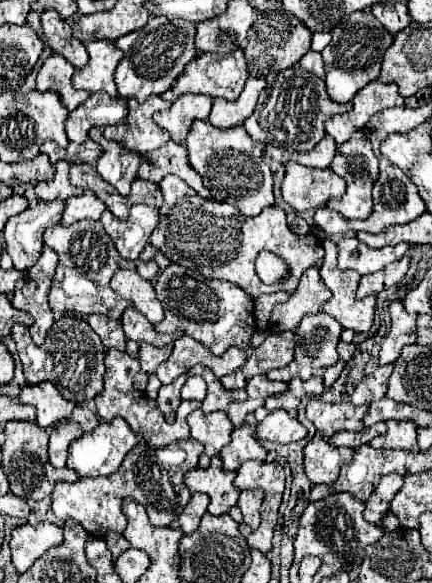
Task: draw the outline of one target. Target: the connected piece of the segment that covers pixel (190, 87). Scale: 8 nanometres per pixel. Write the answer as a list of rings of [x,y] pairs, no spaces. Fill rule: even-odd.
[[[236,49],[228,55],[218,55],[218,53],[202,53],[198,55],[194,61],[190,61],[184,69],[184,73],[176,79],[176,83],[172,85],[170,91],[162,93],[162,97],[166,101],[174,101],[176,97],[184,95],[184,93],[204,93],[210,97],[224,97],[224,99],[236,99],[242,93],[242,77],[244,83],[248,79],[248,69],[246,69],[246,61],[244,61],[244,53],[242,49]]]

